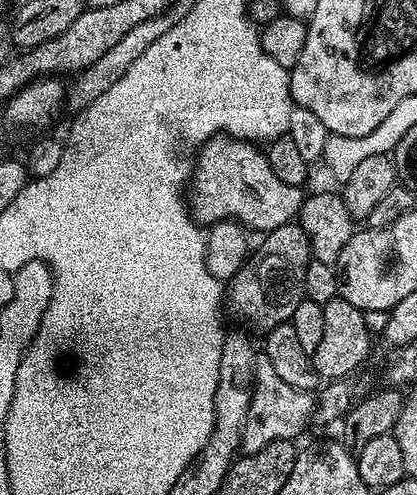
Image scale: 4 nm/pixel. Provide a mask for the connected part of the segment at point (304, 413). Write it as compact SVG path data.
M265 356L254 363L254 389L250 392L250 407L246 421L242 423L240 450L243 455L255 454L273 442L289 442L306 430L306 425L316 414L316 398L311 391L297 390L287 381L280 380Z

